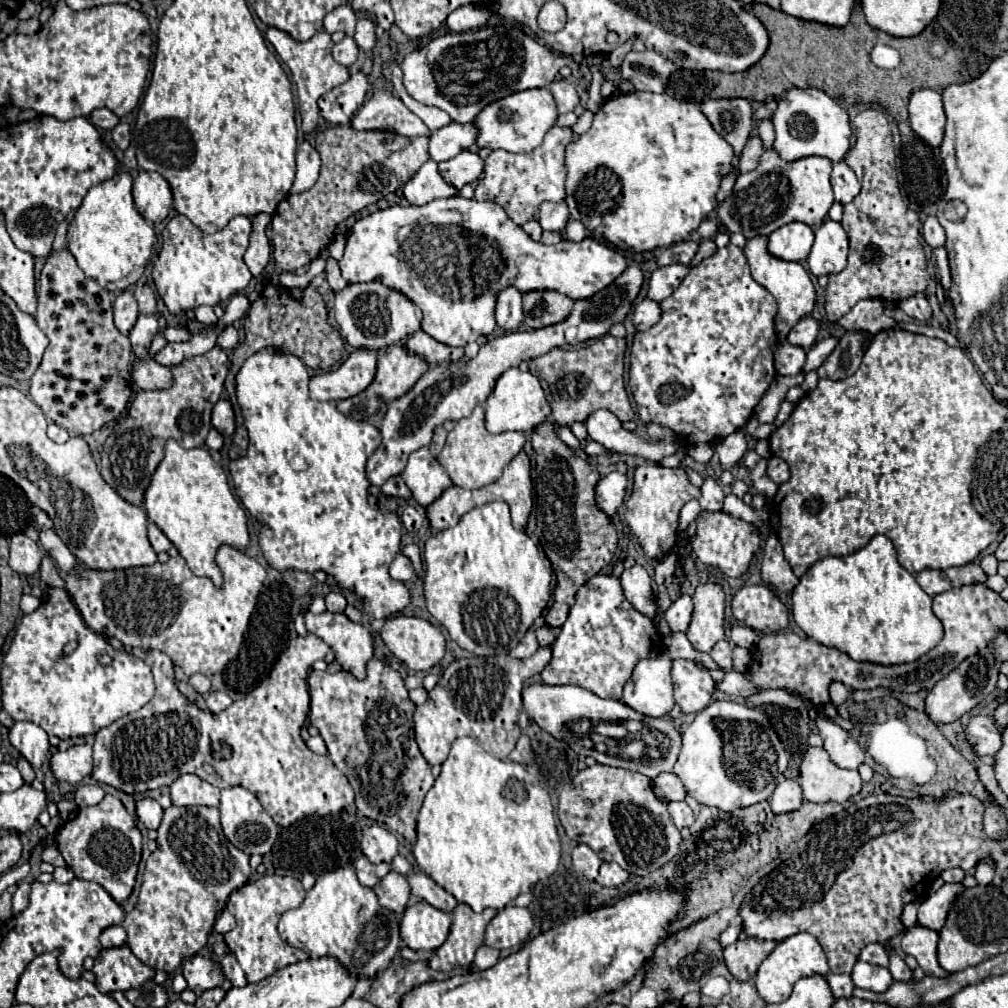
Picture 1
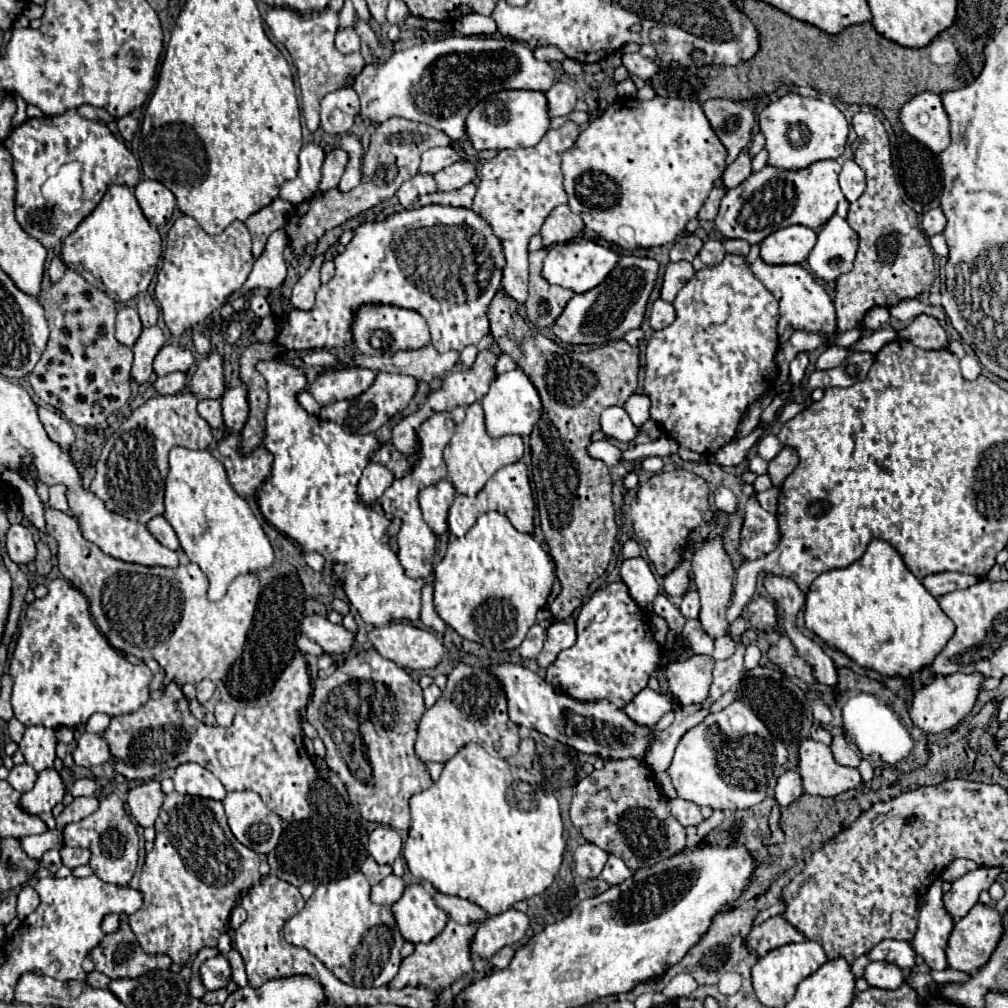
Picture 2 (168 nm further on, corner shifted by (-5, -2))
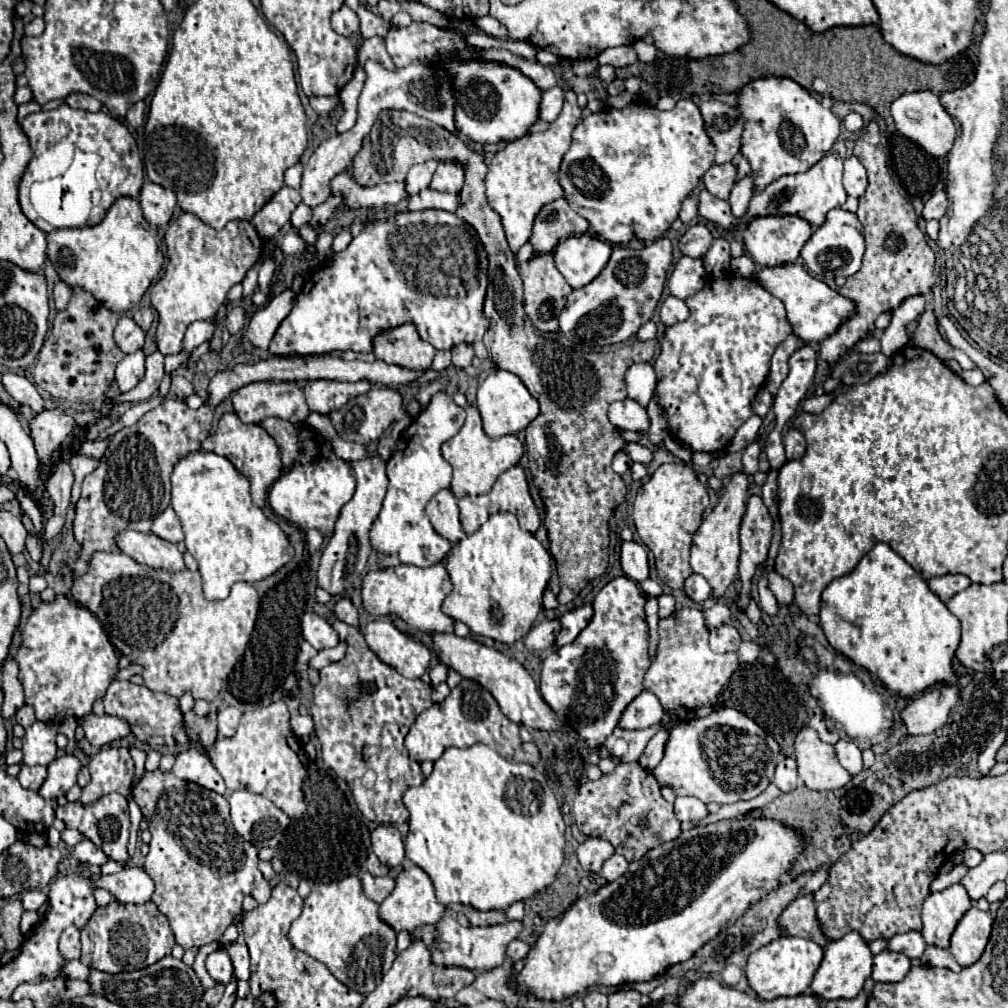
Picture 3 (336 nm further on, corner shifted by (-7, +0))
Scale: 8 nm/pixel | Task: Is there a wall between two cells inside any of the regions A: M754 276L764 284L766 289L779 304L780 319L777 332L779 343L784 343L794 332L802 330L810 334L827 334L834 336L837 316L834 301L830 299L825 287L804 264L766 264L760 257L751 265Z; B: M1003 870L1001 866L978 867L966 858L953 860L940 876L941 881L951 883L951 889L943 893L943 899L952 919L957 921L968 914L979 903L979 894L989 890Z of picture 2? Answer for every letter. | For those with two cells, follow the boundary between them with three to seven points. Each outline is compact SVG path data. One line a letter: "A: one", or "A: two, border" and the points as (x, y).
A: one
B: two, border (979, 867), (967, 871), (950, 882)

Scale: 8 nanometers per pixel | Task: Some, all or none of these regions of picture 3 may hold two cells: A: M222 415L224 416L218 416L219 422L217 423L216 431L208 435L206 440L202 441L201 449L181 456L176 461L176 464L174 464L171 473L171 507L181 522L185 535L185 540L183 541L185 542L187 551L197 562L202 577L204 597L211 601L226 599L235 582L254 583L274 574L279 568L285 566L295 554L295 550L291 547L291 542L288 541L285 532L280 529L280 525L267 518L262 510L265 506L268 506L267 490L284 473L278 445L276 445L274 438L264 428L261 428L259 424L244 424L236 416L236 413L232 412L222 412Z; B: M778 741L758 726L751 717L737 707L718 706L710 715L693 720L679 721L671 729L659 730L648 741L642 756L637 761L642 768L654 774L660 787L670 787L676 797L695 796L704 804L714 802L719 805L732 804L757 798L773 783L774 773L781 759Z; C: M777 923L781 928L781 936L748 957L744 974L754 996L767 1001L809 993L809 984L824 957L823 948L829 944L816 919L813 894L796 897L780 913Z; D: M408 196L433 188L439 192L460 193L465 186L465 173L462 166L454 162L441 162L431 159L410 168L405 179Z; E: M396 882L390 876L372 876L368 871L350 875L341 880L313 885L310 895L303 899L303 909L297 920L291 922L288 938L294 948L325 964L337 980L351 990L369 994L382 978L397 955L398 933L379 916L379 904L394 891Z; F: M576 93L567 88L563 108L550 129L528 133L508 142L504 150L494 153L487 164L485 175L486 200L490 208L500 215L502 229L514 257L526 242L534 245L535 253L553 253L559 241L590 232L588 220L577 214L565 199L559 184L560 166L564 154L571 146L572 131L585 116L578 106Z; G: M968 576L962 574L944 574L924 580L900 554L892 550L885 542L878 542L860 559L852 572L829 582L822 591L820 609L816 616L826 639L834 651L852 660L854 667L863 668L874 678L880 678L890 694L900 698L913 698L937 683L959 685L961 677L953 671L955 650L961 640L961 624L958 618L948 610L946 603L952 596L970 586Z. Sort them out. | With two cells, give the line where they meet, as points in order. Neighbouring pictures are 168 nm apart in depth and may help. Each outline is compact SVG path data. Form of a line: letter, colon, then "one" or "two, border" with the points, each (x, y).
A: two, border (201, 450), (223, 455), (248, 481), (250, 496), (261, 509)
B: two, border (669, 730), (665, 749), (653, 771)
C: two, border (781, 935), (805, 937), (811, 939), (822, 948)
D: two, border (441, 162), (433, 172), (433, 176), (429, 181), (429, 187)
E: two, border (360, 875), (363, 893), (378, 905)
F: two, border (564, 198), (560, 197), (547, 203), (537, 213), (533, 219), (529, 241)
G: two, border (927, 580), (927, 585), (945, 603)

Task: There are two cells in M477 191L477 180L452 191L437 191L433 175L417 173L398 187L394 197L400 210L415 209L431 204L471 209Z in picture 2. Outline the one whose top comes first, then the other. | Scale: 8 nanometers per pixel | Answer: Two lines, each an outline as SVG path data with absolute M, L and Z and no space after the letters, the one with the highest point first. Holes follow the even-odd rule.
M417 173L413 178L405 180L401 186L398 187L394 197L399 202L400 210L409 209L409 207L416 201L418 196L436 192L436 182L433 175L426 175Z
M477 180L468 182L468 184L465 184L462 188L458 188L458 190L436 191L420 195L409 209L420 208L431 204L471 209L476 191Z

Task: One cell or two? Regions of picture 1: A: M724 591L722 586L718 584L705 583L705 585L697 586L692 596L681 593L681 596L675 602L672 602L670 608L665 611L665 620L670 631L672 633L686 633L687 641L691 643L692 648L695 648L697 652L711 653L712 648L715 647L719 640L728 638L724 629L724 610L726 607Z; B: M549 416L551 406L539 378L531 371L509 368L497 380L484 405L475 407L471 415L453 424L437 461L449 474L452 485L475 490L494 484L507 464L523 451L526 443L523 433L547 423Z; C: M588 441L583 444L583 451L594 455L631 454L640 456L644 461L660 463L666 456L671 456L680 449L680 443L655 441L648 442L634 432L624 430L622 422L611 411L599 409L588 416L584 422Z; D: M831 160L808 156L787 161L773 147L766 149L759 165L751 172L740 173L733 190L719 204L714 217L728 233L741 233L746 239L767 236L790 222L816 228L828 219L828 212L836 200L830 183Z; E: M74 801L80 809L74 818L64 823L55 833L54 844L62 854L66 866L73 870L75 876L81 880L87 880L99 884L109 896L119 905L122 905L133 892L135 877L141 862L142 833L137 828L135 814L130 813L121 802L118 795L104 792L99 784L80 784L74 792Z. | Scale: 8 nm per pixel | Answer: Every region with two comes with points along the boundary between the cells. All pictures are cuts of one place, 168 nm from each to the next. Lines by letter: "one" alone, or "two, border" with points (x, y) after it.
A: two, border (692, 596), (693, 611), (686, 628), (686, 633)
B: two, border (484, 405), (484, 425), (489, 432), (499, 433), (501, 431), (517, 430), (522, 433)
C: two, border (589, 440), (598, 441), (612, 453)
D: one
E: two, border (105, 792), (95, 805), (89, 805), (80, 809)

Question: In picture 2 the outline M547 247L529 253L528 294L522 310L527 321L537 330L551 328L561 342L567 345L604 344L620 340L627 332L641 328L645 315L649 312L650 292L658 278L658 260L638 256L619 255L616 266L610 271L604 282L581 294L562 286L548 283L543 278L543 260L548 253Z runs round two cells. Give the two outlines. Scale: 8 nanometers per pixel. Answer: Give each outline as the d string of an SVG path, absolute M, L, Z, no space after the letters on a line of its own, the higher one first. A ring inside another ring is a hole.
M547 247L529 253L528 294L522 310L527 321L536 326L537 330L551 328L560 316L566 304L574 296L572 290L548 283L543 278L543 260L548 253Z
M619 255L616 266L610 271L604 282L581 294L574 293L560 316L556 318L552 331L561 342L567 345L604 344L620 340L627 332L641 328L645 315L649 312L650 292L658 278L658 260L638 256Z

